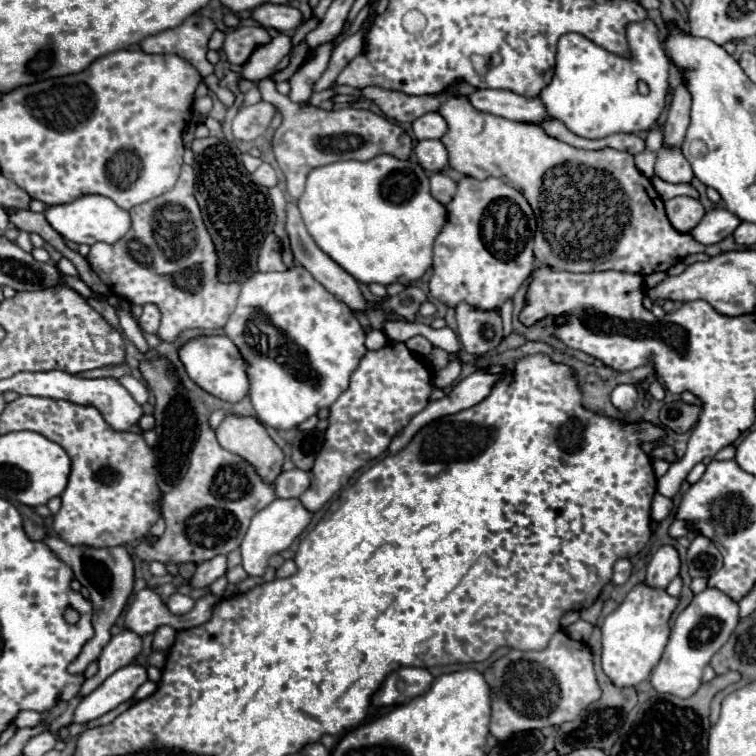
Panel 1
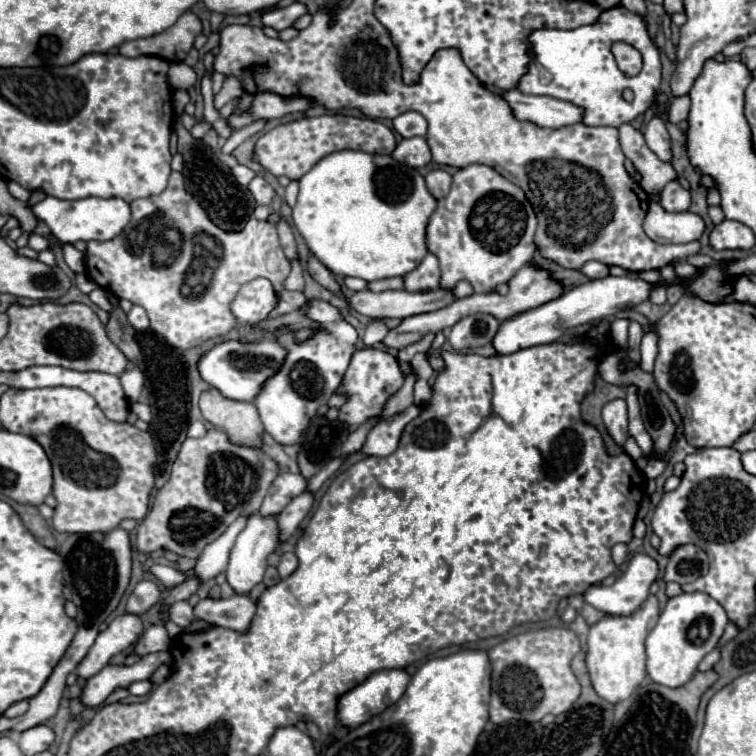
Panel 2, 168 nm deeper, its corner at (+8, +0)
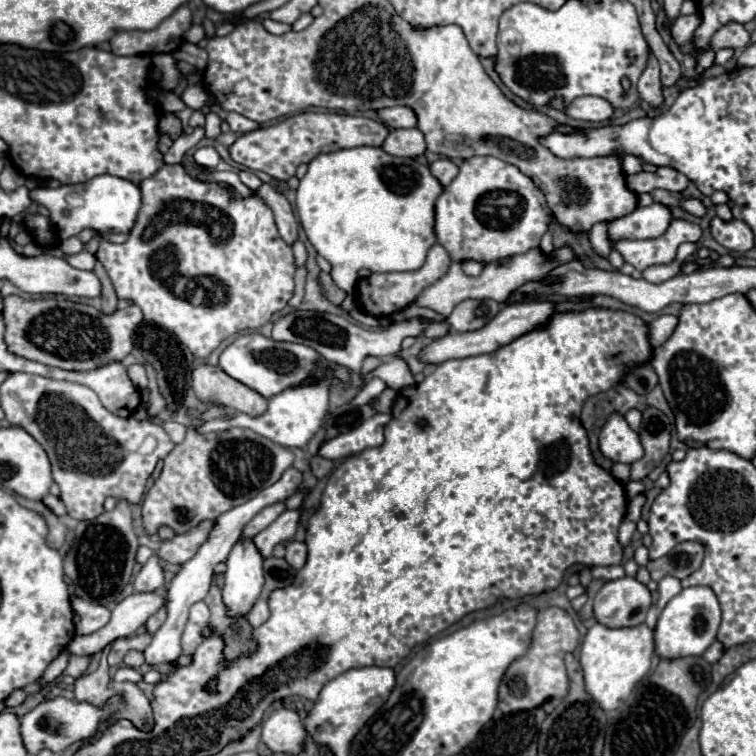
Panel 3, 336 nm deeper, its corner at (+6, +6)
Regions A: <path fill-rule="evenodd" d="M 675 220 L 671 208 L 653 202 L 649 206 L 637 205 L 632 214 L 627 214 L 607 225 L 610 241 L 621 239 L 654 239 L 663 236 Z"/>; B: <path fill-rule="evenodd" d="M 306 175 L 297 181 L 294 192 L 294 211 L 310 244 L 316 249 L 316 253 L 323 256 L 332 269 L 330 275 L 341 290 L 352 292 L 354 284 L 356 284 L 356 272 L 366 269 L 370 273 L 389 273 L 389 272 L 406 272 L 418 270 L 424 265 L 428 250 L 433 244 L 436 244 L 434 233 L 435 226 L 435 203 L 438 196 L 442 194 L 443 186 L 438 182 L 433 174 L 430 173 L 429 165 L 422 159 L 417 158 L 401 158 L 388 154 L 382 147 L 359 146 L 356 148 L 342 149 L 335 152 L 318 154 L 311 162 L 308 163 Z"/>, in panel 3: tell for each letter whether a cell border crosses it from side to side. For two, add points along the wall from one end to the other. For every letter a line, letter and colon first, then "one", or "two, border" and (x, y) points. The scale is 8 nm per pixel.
A: one
B: one

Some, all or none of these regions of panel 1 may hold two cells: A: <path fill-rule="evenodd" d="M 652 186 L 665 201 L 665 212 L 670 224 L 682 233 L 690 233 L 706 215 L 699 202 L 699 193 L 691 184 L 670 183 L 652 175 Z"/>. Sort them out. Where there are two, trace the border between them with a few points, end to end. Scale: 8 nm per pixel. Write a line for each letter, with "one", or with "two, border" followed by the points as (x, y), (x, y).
A: two, border (697, 199), (689, 195), (680, 194), (665, 201)

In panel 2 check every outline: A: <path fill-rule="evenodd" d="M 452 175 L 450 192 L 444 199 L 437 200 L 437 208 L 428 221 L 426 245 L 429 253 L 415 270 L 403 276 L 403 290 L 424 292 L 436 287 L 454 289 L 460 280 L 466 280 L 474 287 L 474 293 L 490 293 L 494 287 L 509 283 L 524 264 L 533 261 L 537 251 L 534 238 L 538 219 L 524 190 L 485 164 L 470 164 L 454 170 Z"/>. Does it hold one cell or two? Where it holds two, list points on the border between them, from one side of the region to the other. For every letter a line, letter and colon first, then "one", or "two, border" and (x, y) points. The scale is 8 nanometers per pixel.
A: two, border (429, 253), (434, 254), (438, 261), (440, 271), (439, 286)

